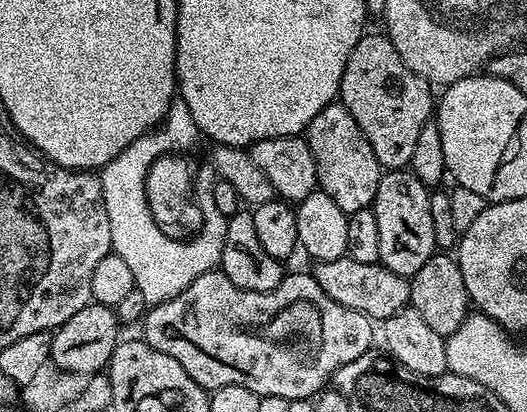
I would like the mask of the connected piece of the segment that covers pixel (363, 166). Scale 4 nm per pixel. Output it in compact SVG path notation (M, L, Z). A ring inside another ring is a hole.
M334 103L323 107L315 119L311 119L307 130L307 140L311 147L311 155L315 159L315 171L320 192L326 193L344 213L354 213L360 209L368 209L375 199L375 191L379 187L379 179L382 175L379 159L375 159L375 151L371 151L371 143L359 131L359 123L351 119L351 111L347 111L344 105Z

